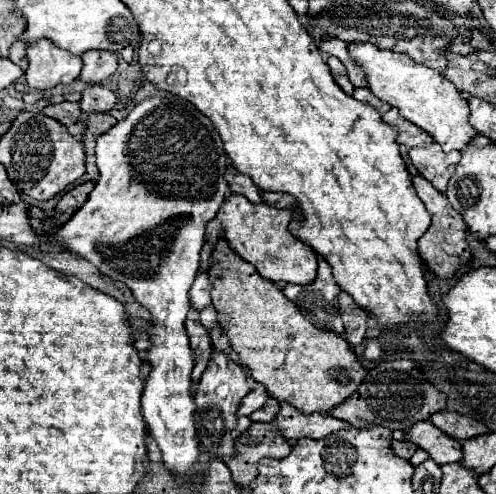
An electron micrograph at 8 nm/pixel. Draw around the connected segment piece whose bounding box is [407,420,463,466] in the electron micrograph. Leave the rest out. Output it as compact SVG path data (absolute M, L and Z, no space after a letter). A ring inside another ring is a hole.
M429 420L413 424L411 430L407 432L407 440L415 442L419 448L423 448L439 466L463 460L461 442L447 436L445 432L441 432Z

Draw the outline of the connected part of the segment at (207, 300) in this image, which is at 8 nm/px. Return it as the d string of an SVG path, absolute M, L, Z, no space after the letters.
M209 268L207 270L199 270L195 276L195 282L191 286L191 304L201 310L203 306L211 304L211 278L209 278Z

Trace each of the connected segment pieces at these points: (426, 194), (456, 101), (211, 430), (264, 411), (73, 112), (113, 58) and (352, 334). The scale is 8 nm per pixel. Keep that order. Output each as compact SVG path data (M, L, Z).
M413 174L411 180L413 180L413 186L415 186L419 198L423 200L425 208L429 210L431 220L433 220L431 226L429 226L429 230L427 230L427 232L419 238L419 242L417 242L419 256L421 256L423 262L429 266L431 272L435 272L435 274L441 276L441 278L447 278L447 276L451 276L461 264L469 262L469 258L471 258L469 246L467 246L467 242L465 242L467 224L465 224L465 220L459 216L459 212L455 212L455 208L451 208L451 204L447 202L447 196L441 194L441 192L437 192L429 180L425 180L421 174Z
M349 42L347 52L351 60L363 68L367 76L367 88L389 106L395 106L403 118L429 132L445 152L463 150L465 144L477 134L467 122L469 108L459 90L437 70L417 64L405 52L381 50L371 42Z
M213 350L211 360L209 360L205 372L201 374L201 380L199 380L199 386L195 392L195 404L197 404L195 428L197 428L197 436L201 440L201 446L207 448L207 452L211 456L215 456L215 458L237 456L231 430L235 430L235 426L237 426L237 408L241 404L241 398L249 390L251 388L247 384L247 376L243 374L243 370L227 354Z
M279 404L277 406L263 406L259 408L259 412L253 412L251 414L251 420L255 422L273 422L279 414Z
M61 102L61 104L51 104L51 106L45 106L41 110L43 114L59 120L61 124L65 124L67 128L73 126L79 118L81 118L81 108L79 108L79 102Z
M85 52L83 54L83 70L81 80L87 84L103 84L117 70L117 54L111 52Z
M341 292L339 294L339 306L341 306L341 316L343 316L343 324L345 324L345 340L351 346L357 346L363 342L365 336L365 320L367 320L367 312L355 304L355 300L351 298L349 292Z

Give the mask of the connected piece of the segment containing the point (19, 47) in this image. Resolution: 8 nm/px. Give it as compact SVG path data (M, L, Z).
M17 40L13 46L11 46L11 52L9 52L9 60L15 62L21 70L27 68L27 46L23 40Z

